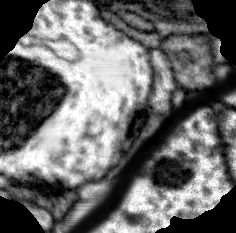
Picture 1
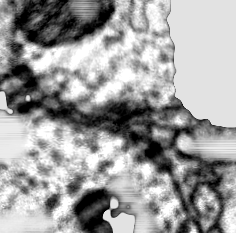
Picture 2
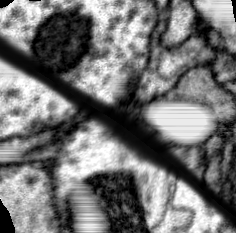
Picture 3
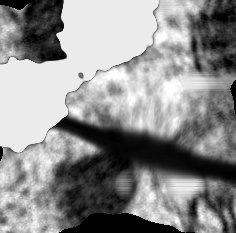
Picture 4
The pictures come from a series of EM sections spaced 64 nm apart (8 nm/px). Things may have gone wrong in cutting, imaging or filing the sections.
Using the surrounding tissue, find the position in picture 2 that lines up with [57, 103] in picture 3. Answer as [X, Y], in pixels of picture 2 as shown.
[43, 124]

